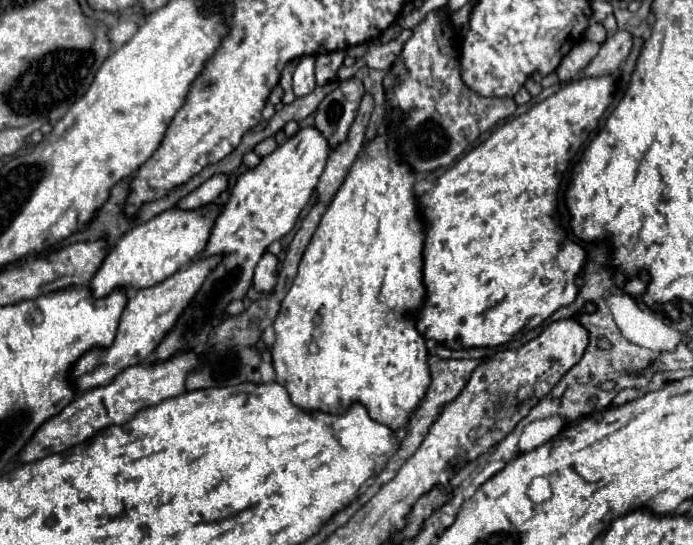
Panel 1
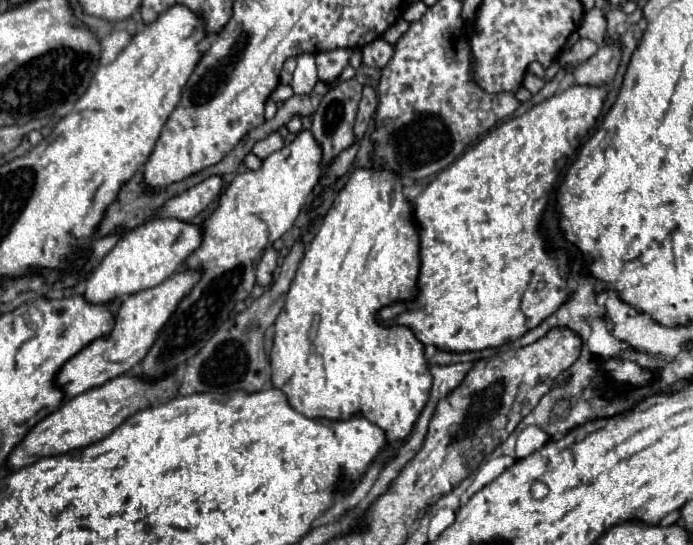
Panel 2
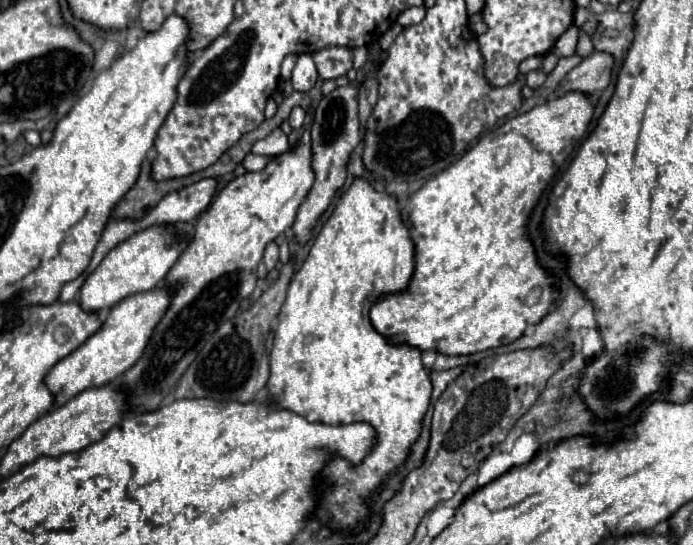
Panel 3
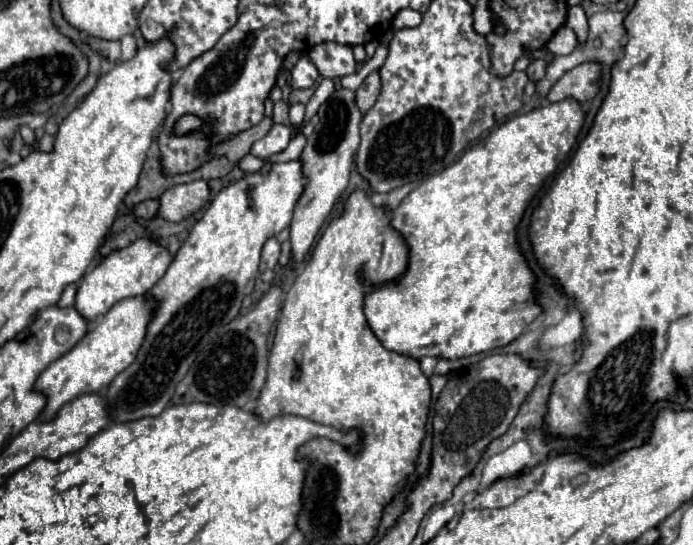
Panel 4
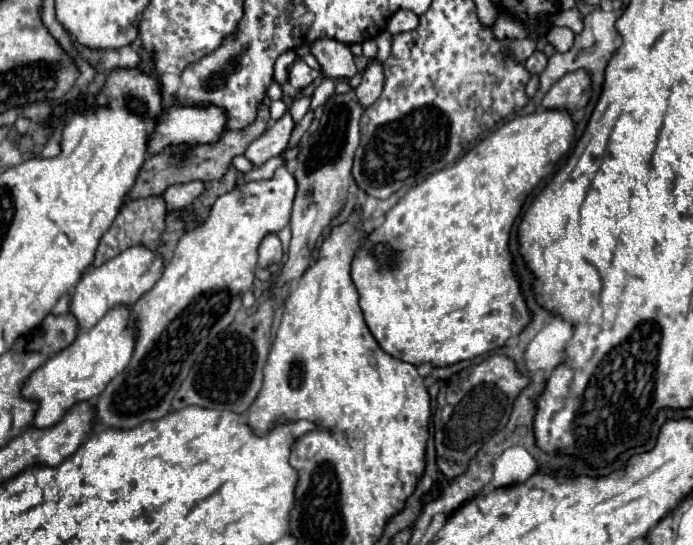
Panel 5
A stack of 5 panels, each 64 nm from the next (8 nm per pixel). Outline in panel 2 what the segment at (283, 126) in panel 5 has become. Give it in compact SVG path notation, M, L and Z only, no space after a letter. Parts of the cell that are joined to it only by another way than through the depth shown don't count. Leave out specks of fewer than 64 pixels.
M274 132L274 134L270 134L268 138L264 138L264 140L260 140L254 148L252 148L252 152L258 156L258 158L266 158L266 156L270 156L272 152L276 152L276 150L280 150L284 146L284 140L282 140L282 136L278 134L278 132Z

